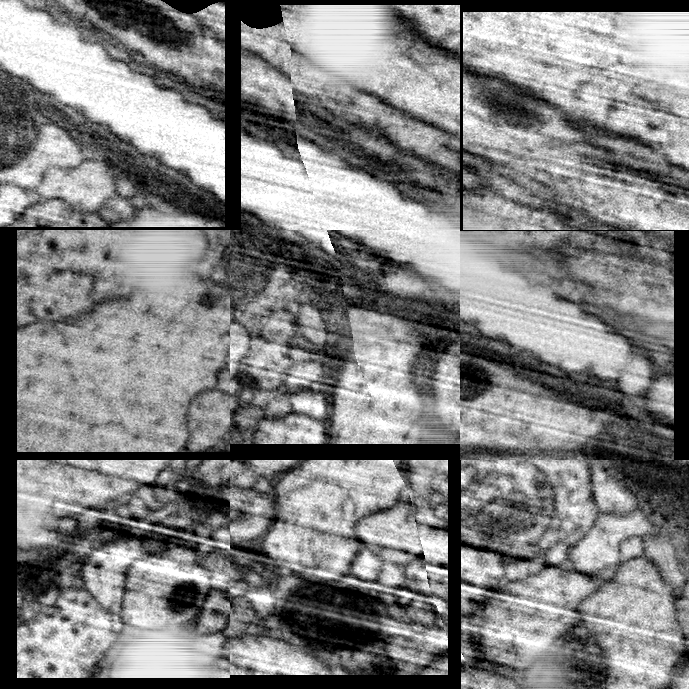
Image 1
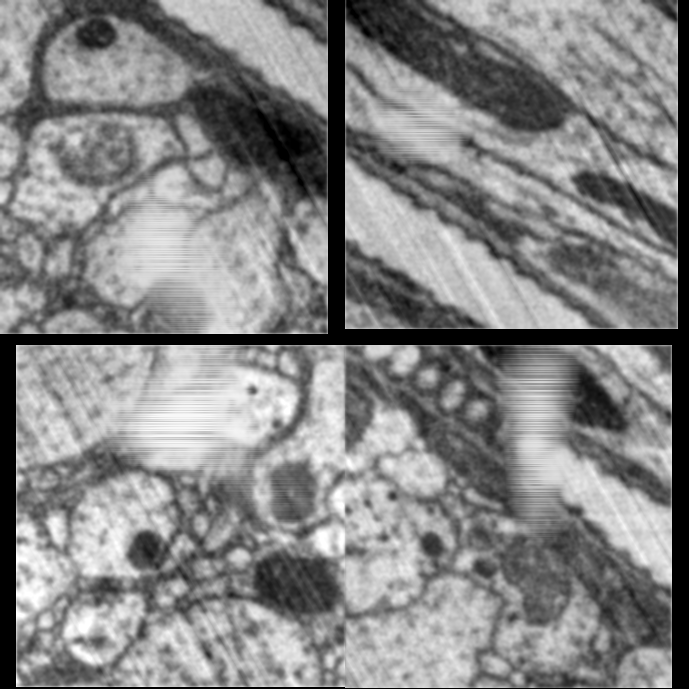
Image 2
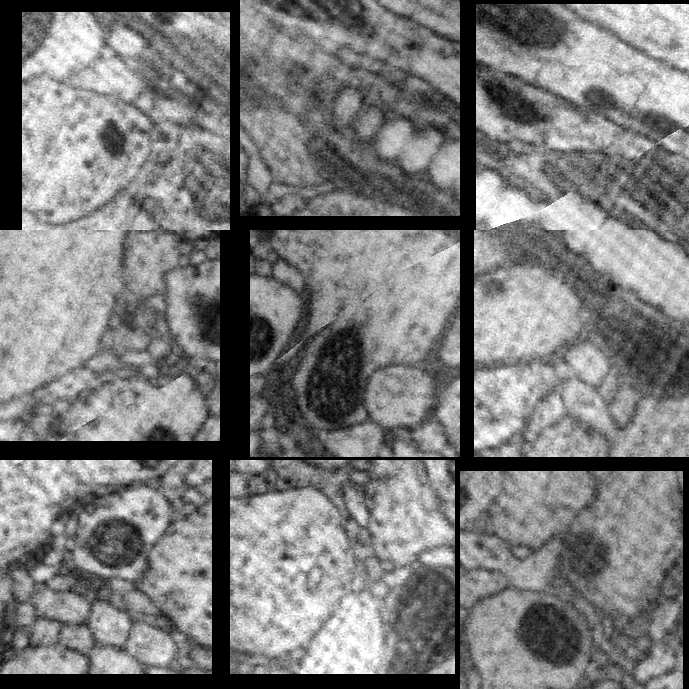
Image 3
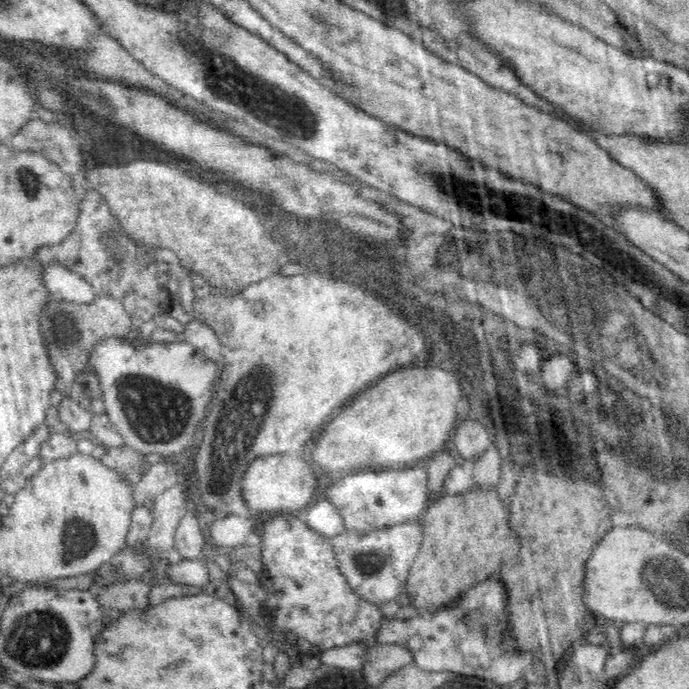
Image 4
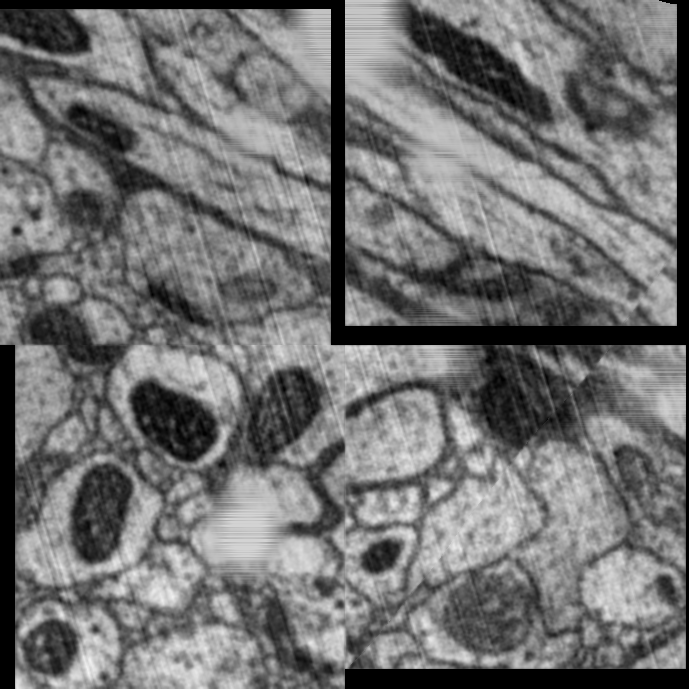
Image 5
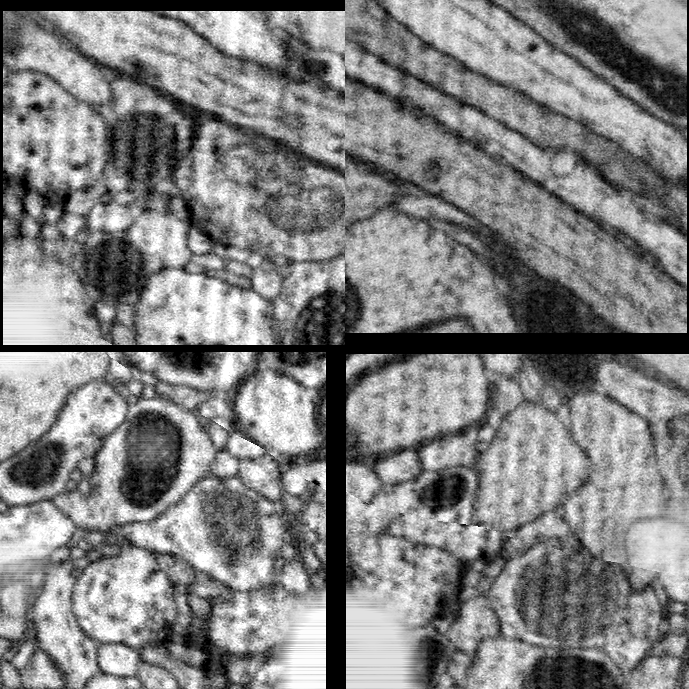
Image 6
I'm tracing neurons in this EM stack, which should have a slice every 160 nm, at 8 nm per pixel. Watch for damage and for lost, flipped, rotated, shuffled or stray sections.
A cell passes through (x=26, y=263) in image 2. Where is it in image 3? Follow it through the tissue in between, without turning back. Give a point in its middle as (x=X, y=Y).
(x=475, y=550)

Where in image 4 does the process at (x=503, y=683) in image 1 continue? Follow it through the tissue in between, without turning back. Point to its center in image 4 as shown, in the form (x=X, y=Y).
(x=381, y=661)

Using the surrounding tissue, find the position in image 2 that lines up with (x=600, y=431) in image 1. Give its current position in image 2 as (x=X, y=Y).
(x=226, y=88)

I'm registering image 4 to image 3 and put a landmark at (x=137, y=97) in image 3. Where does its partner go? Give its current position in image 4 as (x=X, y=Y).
(x=61, y=153)

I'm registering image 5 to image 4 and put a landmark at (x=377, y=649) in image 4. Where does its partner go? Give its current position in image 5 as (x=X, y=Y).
(x=385, y=638)

